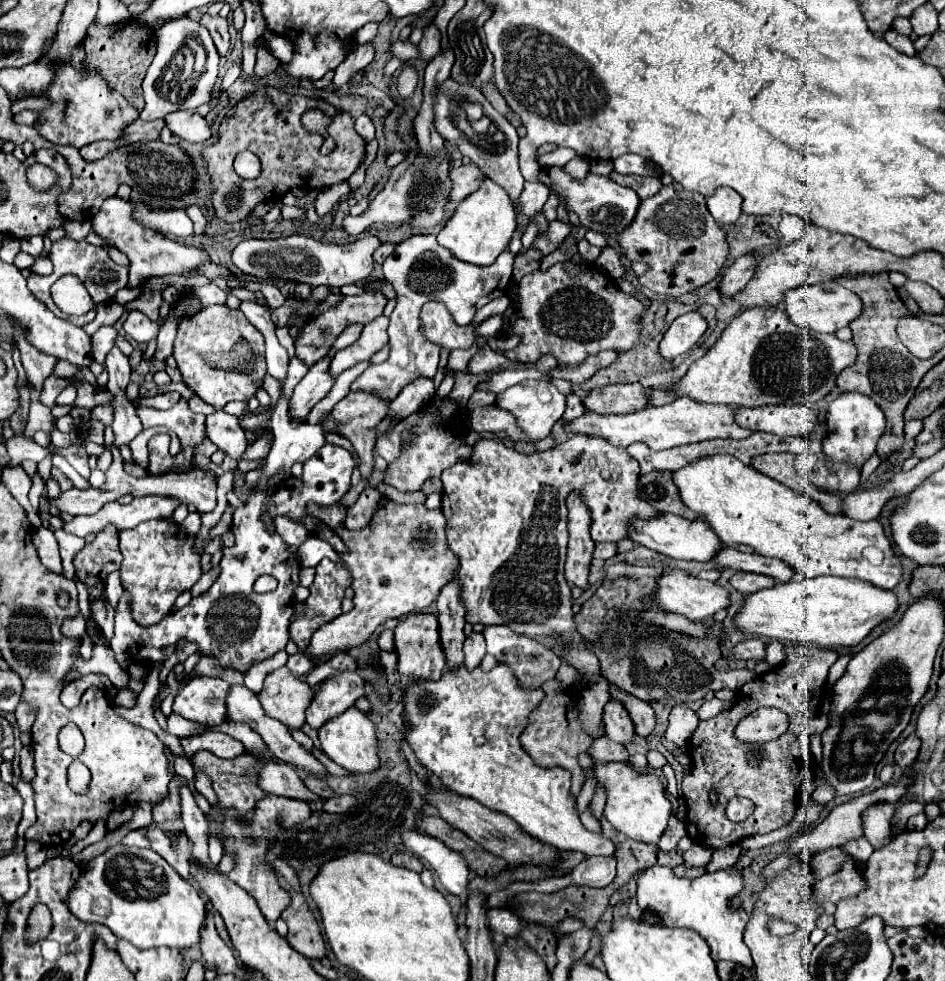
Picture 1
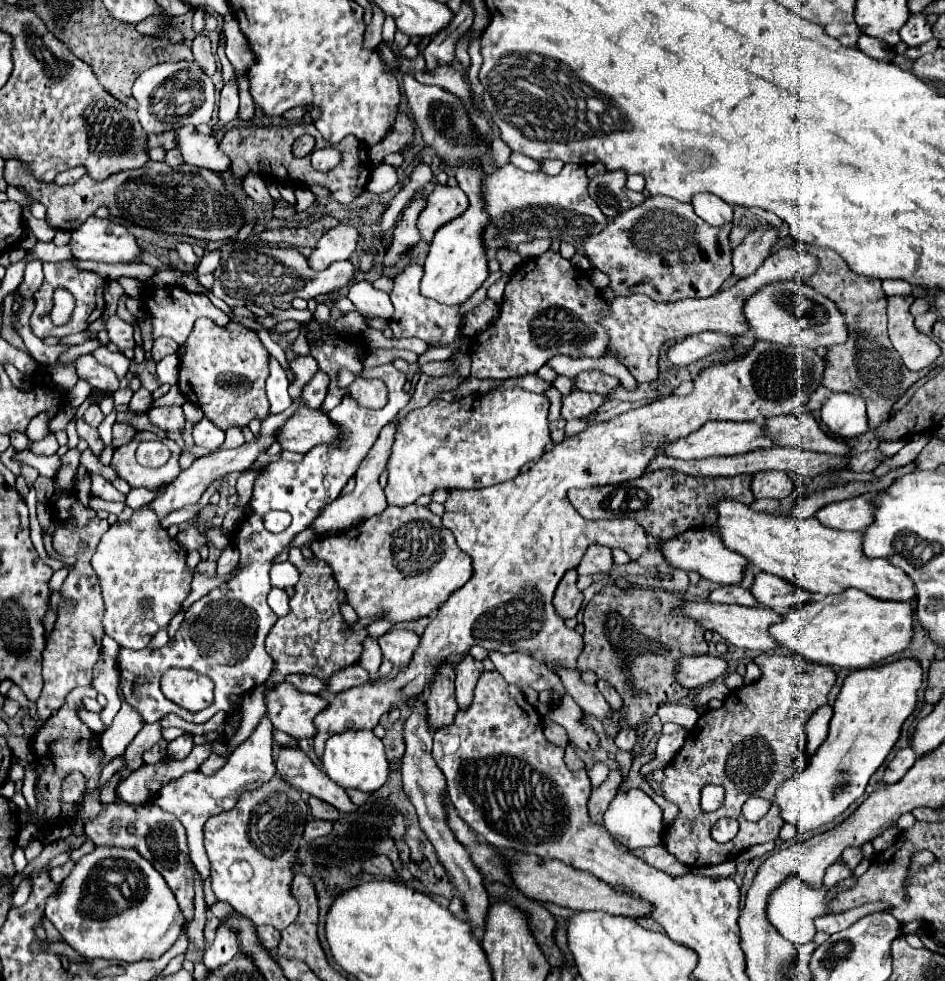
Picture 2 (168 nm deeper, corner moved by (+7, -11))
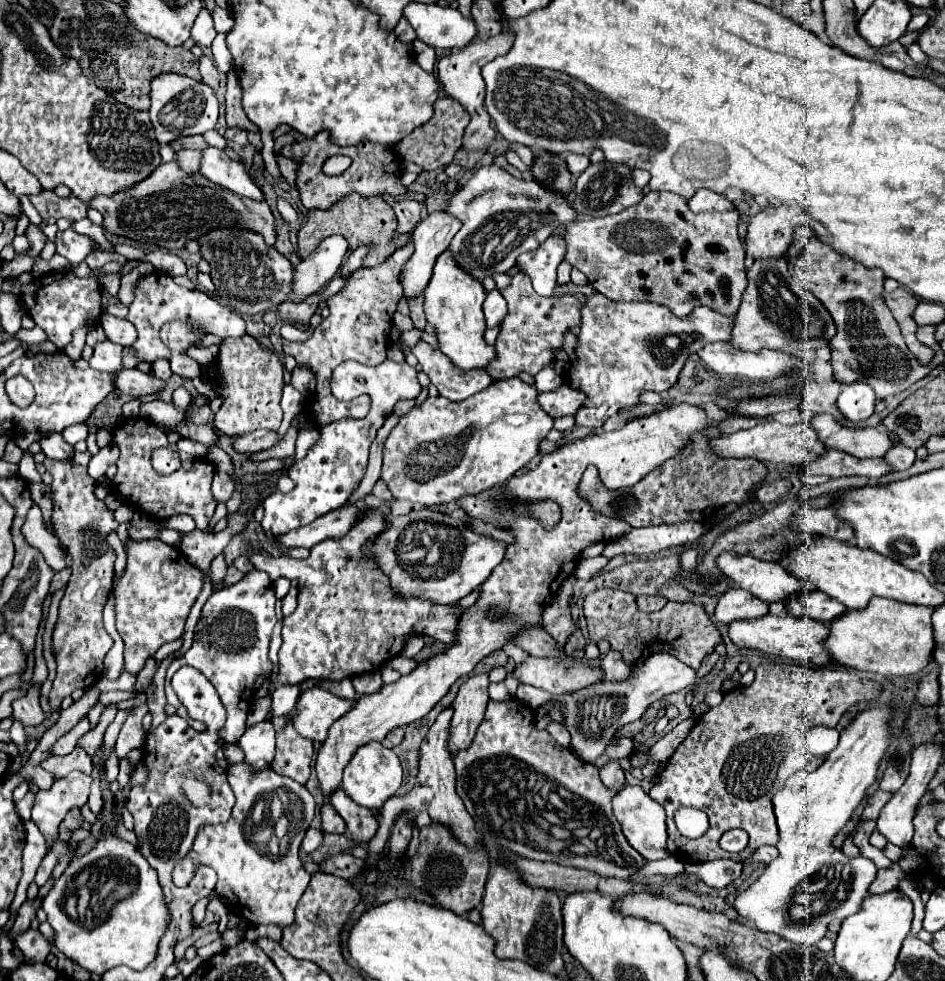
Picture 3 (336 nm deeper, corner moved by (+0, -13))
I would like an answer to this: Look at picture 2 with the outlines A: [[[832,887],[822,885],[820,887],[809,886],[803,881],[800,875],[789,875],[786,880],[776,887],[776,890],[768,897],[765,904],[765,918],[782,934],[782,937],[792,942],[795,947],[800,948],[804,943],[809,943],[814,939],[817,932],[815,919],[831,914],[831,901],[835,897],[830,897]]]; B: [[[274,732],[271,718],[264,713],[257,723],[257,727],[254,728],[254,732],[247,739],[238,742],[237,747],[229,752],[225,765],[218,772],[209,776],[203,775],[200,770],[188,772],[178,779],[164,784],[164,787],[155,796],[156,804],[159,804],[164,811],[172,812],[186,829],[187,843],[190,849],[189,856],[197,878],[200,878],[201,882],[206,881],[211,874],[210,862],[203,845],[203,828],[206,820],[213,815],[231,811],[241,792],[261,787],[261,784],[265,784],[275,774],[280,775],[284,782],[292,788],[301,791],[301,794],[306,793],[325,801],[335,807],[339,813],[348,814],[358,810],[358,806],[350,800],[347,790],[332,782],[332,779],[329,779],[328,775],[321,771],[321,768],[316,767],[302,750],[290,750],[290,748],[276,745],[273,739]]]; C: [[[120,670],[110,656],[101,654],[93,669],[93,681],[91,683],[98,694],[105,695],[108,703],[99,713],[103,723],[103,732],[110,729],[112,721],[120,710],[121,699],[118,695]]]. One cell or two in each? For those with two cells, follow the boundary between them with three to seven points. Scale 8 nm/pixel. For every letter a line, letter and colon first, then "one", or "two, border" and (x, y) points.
A: one
B: two, border (276, 745), (274, 747), (274, 763), (277, 773)
C: one

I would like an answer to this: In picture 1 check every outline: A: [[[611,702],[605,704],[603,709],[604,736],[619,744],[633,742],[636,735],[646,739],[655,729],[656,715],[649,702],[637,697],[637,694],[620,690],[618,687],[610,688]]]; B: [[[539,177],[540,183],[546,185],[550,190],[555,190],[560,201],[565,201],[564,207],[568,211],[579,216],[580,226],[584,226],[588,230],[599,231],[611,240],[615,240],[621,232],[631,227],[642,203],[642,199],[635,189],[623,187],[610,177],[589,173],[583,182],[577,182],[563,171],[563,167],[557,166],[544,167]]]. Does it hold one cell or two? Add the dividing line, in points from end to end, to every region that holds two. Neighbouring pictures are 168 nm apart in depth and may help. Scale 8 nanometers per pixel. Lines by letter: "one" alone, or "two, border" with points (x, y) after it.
A: two, border (611, 701), (616, 699), (626, 709), (636, 734)
B: one

